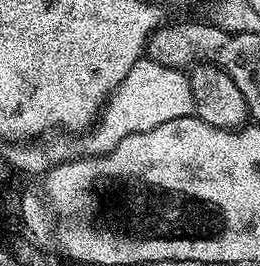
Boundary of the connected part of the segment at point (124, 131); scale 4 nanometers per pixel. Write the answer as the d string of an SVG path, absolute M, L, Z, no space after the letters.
M143 58L127 72L127 77L123 78L100 109L99 119L84 133L84 155L106 156L115 150L115 146L119 146L119 142L123 142L123 138L155 130L155 126L163 126L163 122L171 122L171 118L190 115L193 108L188 75L182 69L160 66L154 60Z

